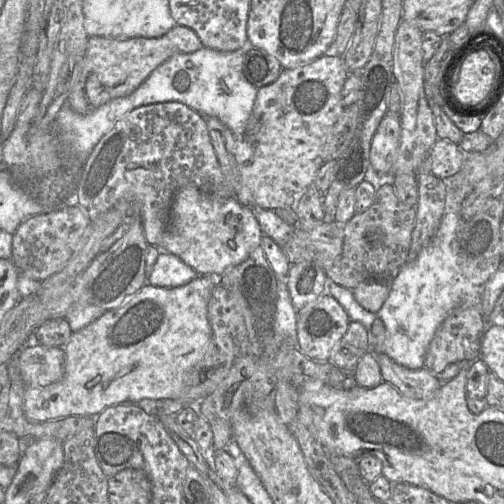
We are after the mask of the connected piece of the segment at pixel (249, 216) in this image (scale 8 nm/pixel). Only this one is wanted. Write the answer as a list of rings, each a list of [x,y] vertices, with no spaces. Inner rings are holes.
[[[187,187],[180,190],[175,196],[170,210],[168,227],[159,249],[161,252],[169,252],[179,257],[199,275],[222,276],[261,246],[262,238],[263,232],[254,210],[242,205],[236,198],[215,198],[195,187]]]

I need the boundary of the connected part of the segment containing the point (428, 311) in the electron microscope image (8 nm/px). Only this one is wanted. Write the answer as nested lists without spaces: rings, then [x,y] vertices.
[[[448,185],[445,208],[437,233],[431,242],[421,250],[413,261],[407,262],[397,277],[390,282],[390,293],[381,309],[372,313],[365,310],[355,299],[352,290],[342,287],[328,280],[327,292],[338,301],[349,316],[350,321],[360,322],[368,332],[375,319],[379,318],[384,322],[386,338],[383,344],[383,352],[397,364],[411,370],[418,370],[424,367],[425,356],[431,340],[433,339],[441,323],[462,304],[479,304],[481,289],[483,286],[474,285],[463,273],[459,252],[458,232],[463,220],[460,215],[462,202],[474,190],[471,185]]]

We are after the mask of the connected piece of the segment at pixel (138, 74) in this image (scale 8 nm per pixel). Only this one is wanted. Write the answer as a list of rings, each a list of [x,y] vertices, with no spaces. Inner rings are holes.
[[[176,24],[159,38],[112,38],[91,36],[88,39],[83,67],[67,105],[78,114],[87,114],[108,101],[135,91],[148,76],[175,53],[193,53],[203,44],[190,28]]]

